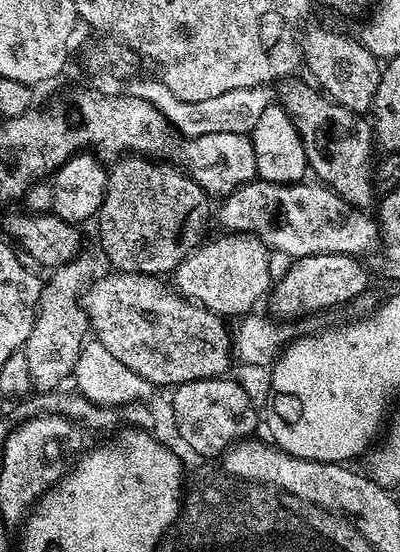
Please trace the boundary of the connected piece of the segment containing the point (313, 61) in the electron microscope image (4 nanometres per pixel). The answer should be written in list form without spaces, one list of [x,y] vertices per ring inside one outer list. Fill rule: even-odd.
[[[309,27],[300,35],[300,59],[310,70],[309,78],[340,106],[355,113],[369,112],[382,76],[379,60],[357,38],[349,39],[330,27]]]

